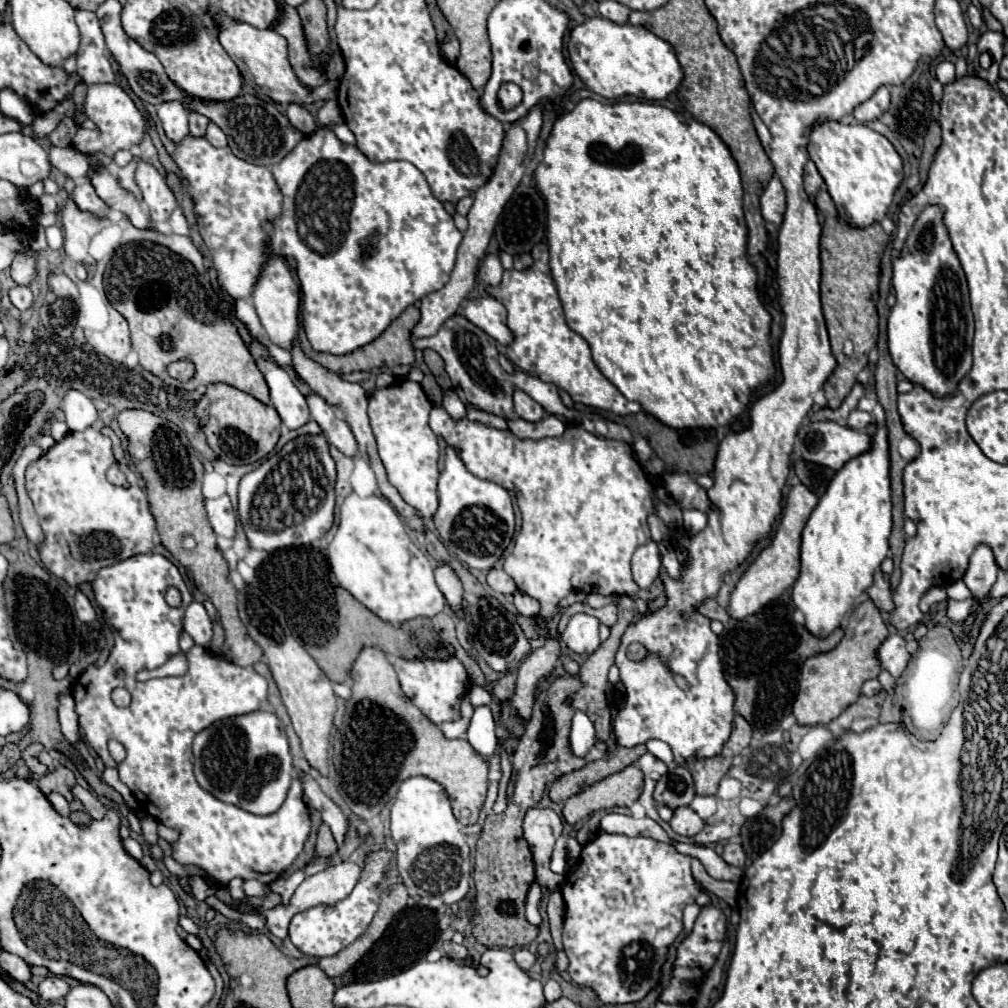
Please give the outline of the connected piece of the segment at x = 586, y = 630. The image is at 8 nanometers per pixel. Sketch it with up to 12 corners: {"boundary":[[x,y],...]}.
{"boundary":[[578,613],[560,639],[590,655],[600,645],[598,619]]}

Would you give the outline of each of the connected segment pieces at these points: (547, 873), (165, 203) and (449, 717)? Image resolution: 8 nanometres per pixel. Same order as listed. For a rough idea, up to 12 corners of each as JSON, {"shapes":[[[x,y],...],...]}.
{"shapes":[[[546,807],[524,817],[524,839],[536,865],[536,883],[558,891],[562,875],[550,855],[562,835],[560,817]],[[140,161],[136,183],[156,223],[178,207],[172,189]],[[456,657],[392,659],[408,699],[436,725],[460,717]]]}

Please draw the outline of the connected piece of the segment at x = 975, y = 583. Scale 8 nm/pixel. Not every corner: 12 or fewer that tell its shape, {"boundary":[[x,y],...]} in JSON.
{"boundary":[[980,545],[962,581],[976,603],[988,601],[998,565],[988,545]]}

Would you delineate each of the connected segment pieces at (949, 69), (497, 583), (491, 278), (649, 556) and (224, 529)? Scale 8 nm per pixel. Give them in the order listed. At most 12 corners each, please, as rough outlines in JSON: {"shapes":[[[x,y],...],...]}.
{"shapes":[[[948,61],[936,65],[942,85],[954,81],[954,65]],[[490,569],[488,585],[498,593],[514,593],[516,583],[504,569]],[[486,253],[478,267],[480,281],[498,285],[502,263],[498,255]],[[654,541],[636,549],[632,579],[648,589],[658,579],[660,557]],[[228,495],[208,499],[210,525],[220,537],[236,535]]]}

